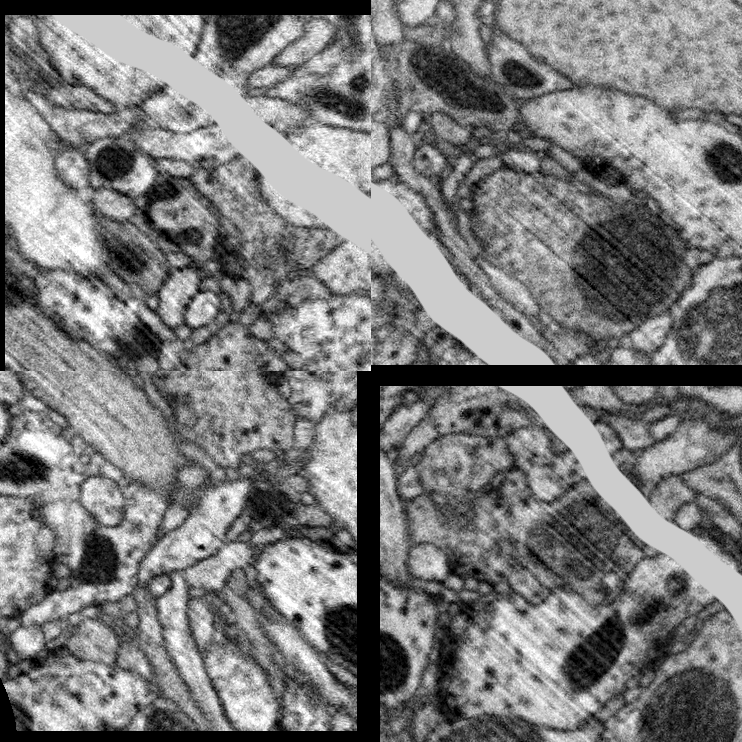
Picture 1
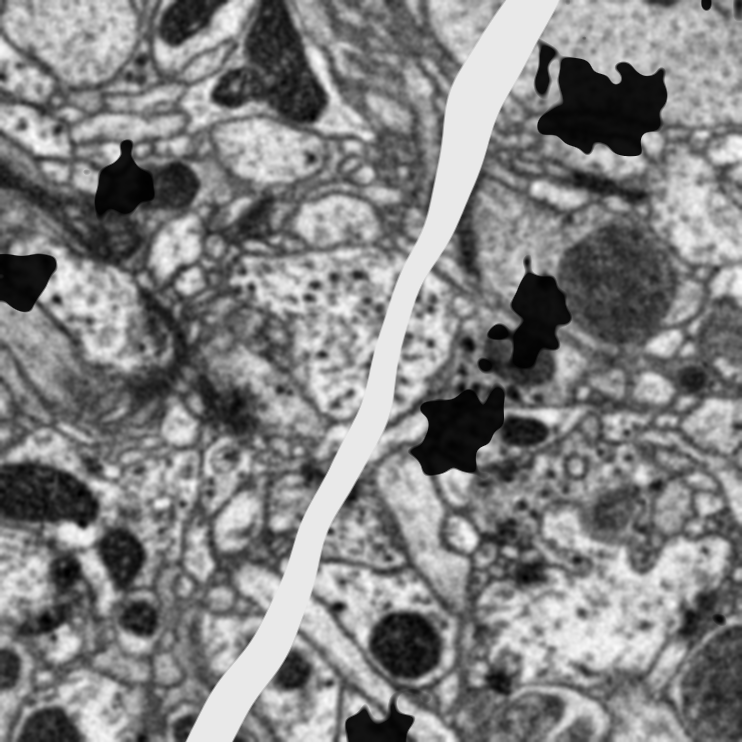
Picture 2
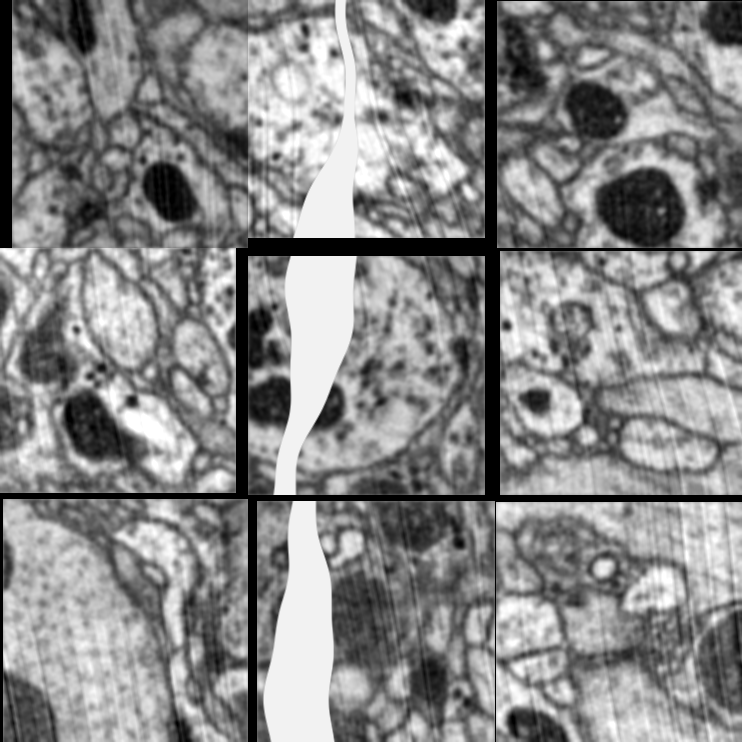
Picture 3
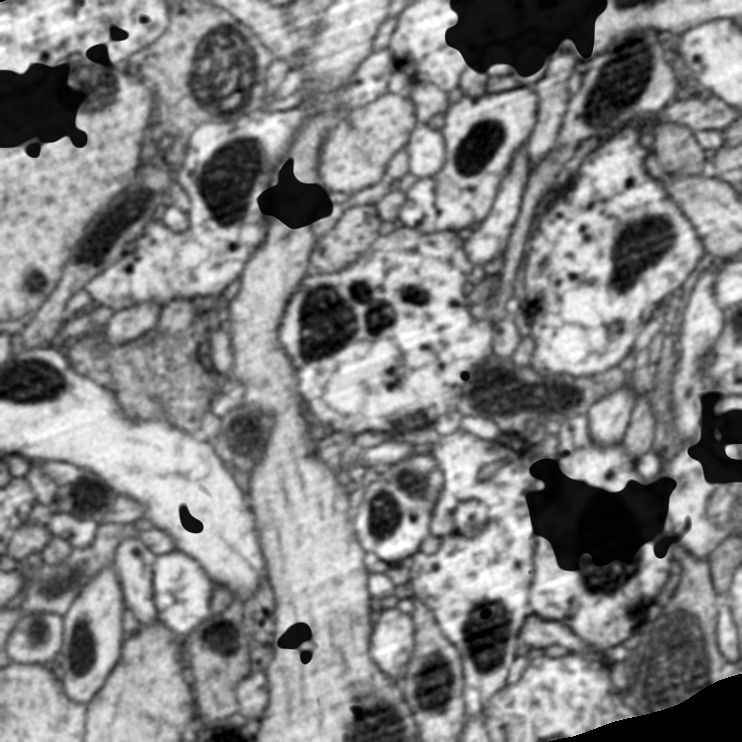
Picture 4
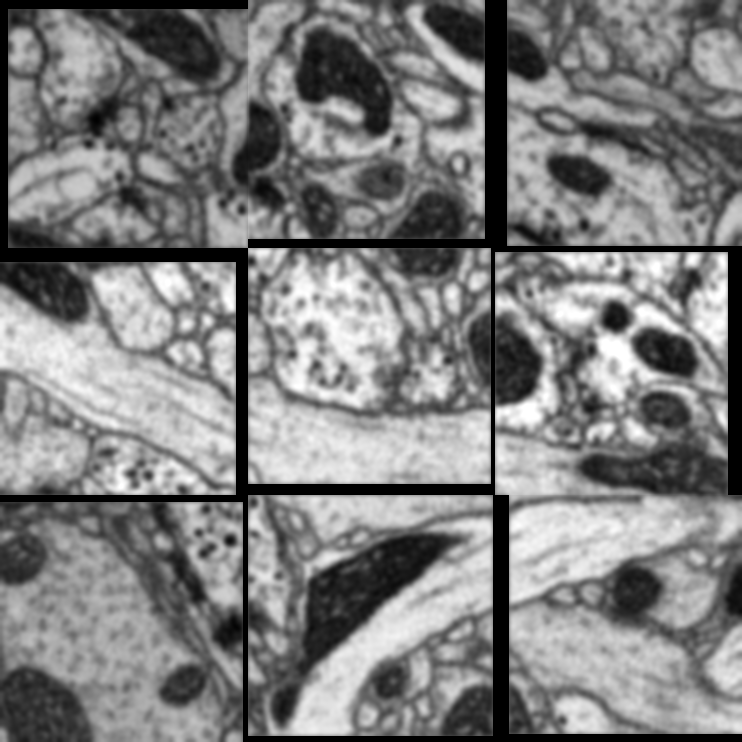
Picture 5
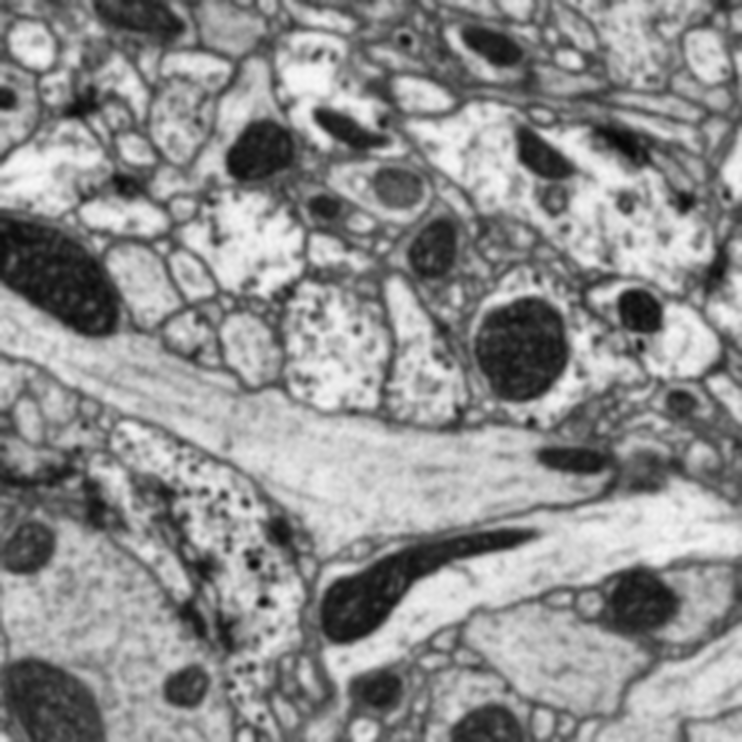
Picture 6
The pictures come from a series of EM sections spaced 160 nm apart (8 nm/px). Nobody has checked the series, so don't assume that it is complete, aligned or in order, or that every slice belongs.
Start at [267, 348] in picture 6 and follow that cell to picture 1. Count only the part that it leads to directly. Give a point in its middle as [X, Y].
[364, 264]

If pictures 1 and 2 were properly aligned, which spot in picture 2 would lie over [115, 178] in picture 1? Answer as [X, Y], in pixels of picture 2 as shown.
[94, 161]

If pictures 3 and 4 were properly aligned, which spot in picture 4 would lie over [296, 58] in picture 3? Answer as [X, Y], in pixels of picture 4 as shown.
[641, 221]

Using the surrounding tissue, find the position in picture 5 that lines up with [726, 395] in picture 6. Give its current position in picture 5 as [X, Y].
[711, 399]

